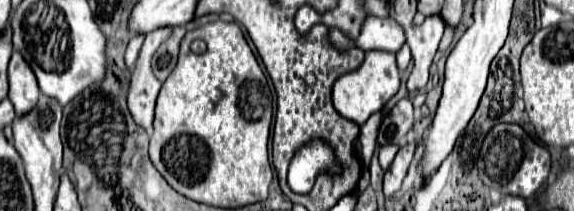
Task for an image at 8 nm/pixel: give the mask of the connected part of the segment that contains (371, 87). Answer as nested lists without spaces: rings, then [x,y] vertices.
[[[369,51],[369,53],[365,53],[365,61],[363,61],[361,69],[351,71],[335,81],[333,105],[335,105],[337,113],[343,115],[345,119],[351,119],[357,125],[363,125],[373,113],[381,111],[385,107],[385,103],[399,91],[399,85],[401,85],[401,77],[399,77],[399,69],[395,63],[395,53]]]

